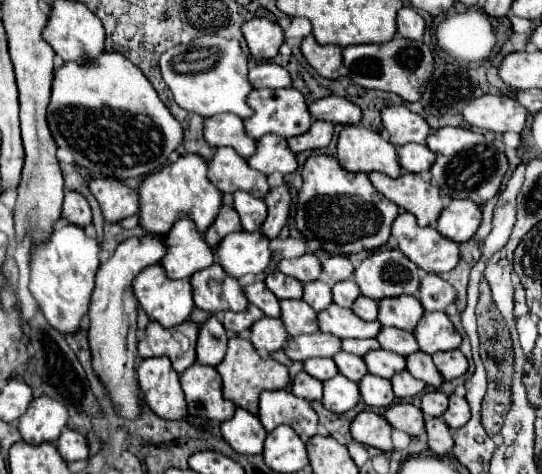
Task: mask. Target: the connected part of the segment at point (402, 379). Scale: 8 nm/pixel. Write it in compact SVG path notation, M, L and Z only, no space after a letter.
M402 371L402 373L396 373L392 379L390 379L392 387L394 387L394 395L398 399L406 399L406 397L414 397L418 393L422 393L426 389L426 383L414 379L408 371Z

